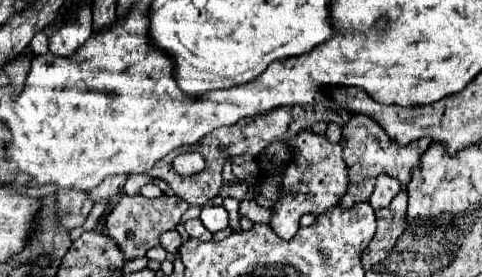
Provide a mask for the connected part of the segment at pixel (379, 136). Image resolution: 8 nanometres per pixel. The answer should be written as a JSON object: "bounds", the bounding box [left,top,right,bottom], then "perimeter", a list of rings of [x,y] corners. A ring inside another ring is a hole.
{"bounds":[339,115,430,185],"perimeter":[[[352,115],[350,121],[344,125],[342,129],[342,138],[339,144],[343,148],[344,161],[348,165],[348,179],[352,183],[360,183],[364,179],[376,179],[378,175],[392,175],[394,179],[398,179],[402,185],[408,185],[412,179],[412,171],[418,167],[420,163],[420,155],[430,147],[430,139],[418,139],[406,147],[396,145],[394,141],[390,141],[390,137],[386,135],[386,131],[382,131],[382,127],[378,127],[376,121],[368,119],[366,115]],[[350,137],[360,137],[362,145],[355,143],[355,139]]]}

